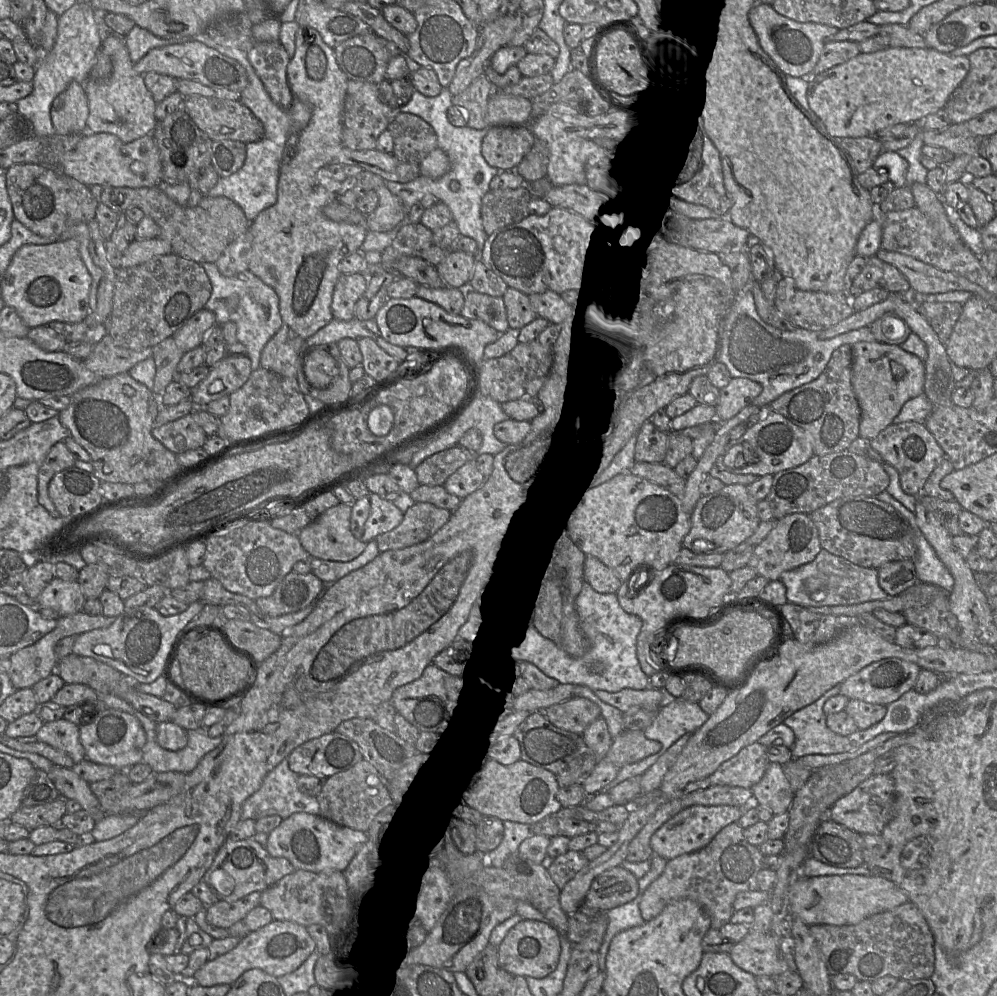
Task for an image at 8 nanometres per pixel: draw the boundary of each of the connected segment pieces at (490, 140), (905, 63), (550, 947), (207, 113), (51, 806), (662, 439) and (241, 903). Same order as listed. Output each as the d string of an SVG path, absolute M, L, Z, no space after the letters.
M490 126L482 141L482 155L491 167L515 171L535 143L528 126Z
M887 46L883 49L863 53L860 52L856 56L848 59L847 61L838 64L826 71L823 71L815 76L805 76L808 80L807 89L807 103L809 109L814 113L824 124L827 132L833 137L858 137L858 136L876 136L876 134L893 124L896 123L920 123L929 114L937 112L945 106L951 93L966 77L970 68L970 61L966 55L952 55L938 51L934 48L916 48L916 47L892 47Z
M522 919L507 933L497 950L499 966L511 975L544 978L557 968L561 954L560 934L550 923Z
M217 91L213 97L189 95L184 98L181 108L212 141L230 139L249 143L259 141L264 136L263 124L239 101L237 92Z
M65 799L56 800L37 806L21 806L12 814L9 821L32 831L41 826L59 826L62 817L67 813Z
M650 421L645 422L634 437L636 462L664 463L669 432L659 430Z
M252 892L235 901L218 900L205 907L205 917L209 924L228 929L243 920L255 907L260 905L262 892Z

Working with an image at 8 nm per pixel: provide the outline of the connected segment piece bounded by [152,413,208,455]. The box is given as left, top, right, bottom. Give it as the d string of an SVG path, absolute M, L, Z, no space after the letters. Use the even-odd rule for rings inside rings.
M192 413L162 426L154 427L152 435L176 455L202 448L208 438L194 420Z

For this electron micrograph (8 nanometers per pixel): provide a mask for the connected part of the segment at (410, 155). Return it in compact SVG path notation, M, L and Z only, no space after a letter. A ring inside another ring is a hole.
M401 112L388 125L392 135L393 155L404 162L420 164L438 148L437 135L421 117Z

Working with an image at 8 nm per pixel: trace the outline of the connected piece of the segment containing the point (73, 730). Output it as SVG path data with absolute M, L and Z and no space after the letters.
M64 718L45 722L36 737L69 755L75 764L86 759L84 747L80 742L79 727Z

